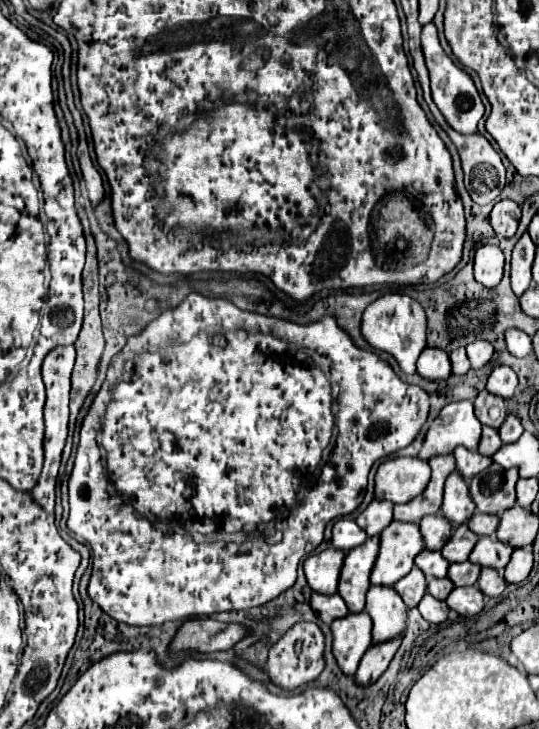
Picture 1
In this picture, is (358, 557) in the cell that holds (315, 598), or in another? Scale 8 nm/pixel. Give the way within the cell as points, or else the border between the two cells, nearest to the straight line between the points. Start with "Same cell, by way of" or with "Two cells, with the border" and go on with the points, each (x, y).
Two cells, with the border (337, 592), (340, 594), (340, 597), (342, 597), (342, 599), (344, 599), (344, 601), (346, 602), (349, 612)

